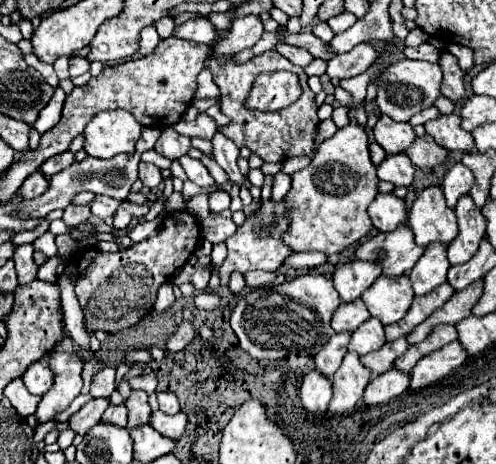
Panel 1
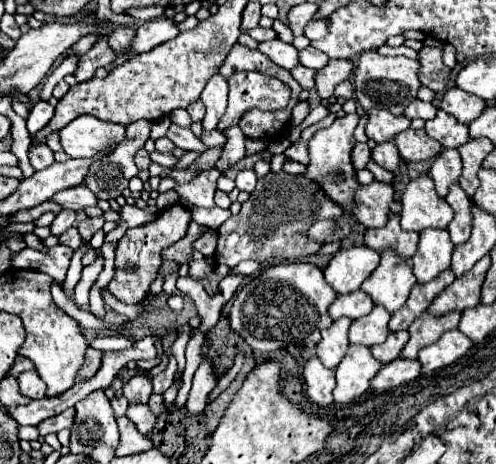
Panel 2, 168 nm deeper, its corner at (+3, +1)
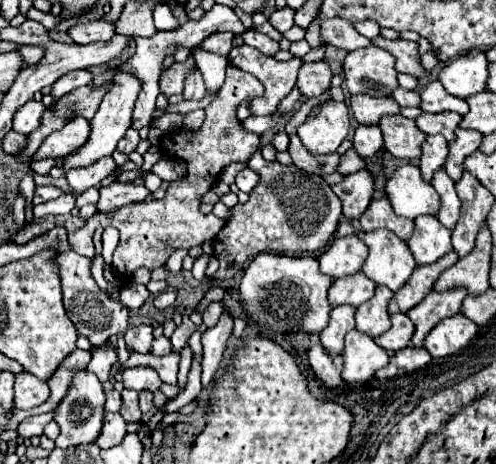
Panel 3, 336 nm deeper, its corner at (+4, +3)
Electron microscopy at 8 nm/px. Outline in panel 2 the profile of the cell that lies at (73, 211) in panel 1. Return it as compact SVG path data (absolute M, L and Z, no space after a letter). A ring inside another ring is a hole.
M63 209L57 217L55 217L55 221L49 225L49 229L51 229L51 235L61 235L61 233L65 233L69 227L73 227L75 225L75 211L69 211L69 209Z

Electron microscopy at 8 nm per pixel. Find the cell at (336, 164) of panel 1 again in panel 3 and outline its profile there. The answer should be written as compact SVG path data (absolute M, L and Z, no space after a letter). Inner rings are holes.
M328 101L322 105L318 117L308 119L298 127L298 137L314 155L336 153L350 129L350 109L346 103Z

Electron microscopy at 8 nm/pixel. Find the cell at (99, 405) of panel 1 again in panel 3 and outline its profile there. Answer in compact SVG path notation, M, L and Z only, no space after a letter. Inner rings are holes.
M40 413L40 415L28 417L28 419L24 419L24 421L18 425L18 433L20 433L20 437L42 435L44 427L46 427L50 421L54 421L54 413Z

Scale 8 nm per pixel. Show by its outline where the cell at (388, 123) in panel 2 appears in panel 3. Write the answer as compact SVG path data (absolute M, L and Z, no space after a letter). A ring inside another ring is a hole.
M354 95L350 107L360 125L378 125L380 117L400 113L400 105L396 105L396 101L392 97Z

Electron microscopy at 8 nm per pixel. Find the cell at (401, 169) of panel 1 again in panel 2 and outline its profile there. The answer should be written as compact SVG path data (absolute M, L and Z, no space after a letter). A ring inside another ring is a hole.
M393 141L375 143L371 149L371 159L389 171L397 171L399 167L399 155L397 155L397 147Z

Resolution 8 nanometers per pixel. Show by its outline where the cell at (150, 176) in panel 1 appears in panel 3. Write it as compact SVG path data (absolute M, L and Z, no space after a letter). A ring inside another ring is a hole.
M128 129L128 133L124 135L124 139L118 143L118 151L122 151L122 153L130 155L132 151L136 151L138 143L140 143L140 137L138 137L138 133L136 133L134 129Z

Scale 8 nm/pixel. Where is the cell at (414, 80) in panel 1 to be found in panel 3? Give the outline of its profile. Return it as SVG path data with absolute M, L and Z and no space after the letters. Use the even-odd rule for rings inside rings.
M366 47L346 55L346 87L352 95L366 93L370 97L390 97L398 83L394 57L386 49Z

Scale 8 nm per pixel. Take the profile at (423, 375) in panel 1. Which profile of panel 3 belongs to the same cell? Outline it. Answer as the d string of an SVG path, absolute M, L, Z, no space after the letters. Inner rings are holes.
M458 313L454 317L440 321L440 325L436 325L432 333L428 333L424 341L424 349L432 355L432 359L444 359L464 349L470 343L470 339L476 335L476 331L478 327Z

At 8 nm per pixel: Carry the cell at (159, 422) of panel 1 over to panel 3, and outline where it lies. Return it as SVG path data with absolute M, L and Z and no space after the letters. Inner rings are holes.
M124 389L122 391L122 417L126 419L126 423L140 423L142 421L142 411L138 407L138 393L130 391L130 389Z

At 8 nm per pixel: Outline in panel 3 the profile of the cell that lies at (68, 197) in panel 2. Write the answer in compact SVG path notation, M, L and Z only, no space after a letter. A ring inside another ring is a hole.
M36 187L36 195L34 195L34 205L38 203L46 203L46 201L52 201L52 199L58 199L60 195L64 195L62 189L58 187Z

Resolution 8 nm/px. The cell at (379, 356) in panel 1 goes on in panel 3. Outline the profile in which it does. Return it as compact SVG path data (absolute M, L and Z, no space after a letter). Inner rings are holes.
M402 313L392 315L390 319L392 319L392 327L384 335L376 337L376 345L386 349L388 353L396 353L396 351L400 351L400 349L410 345L410 337L414 333L414 325L412 325L410 317L402 315Z

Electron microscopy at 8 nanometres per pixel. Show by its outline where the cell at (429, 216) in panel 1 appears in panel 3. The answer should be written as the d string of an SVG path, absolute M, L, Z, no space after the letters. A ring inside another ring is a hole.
M402 165L388 179L388 199L396 215L416 219L420 215L436 215L440 211L440 197L430 183L420 177L416 165Z

